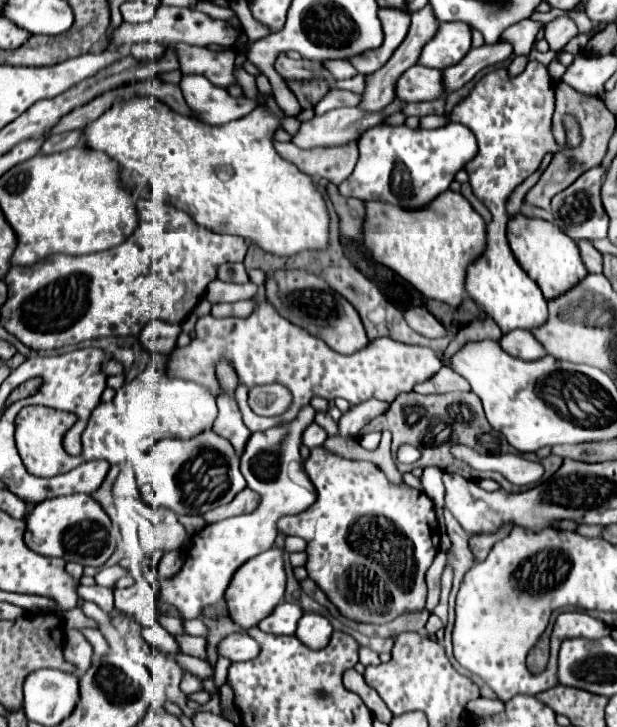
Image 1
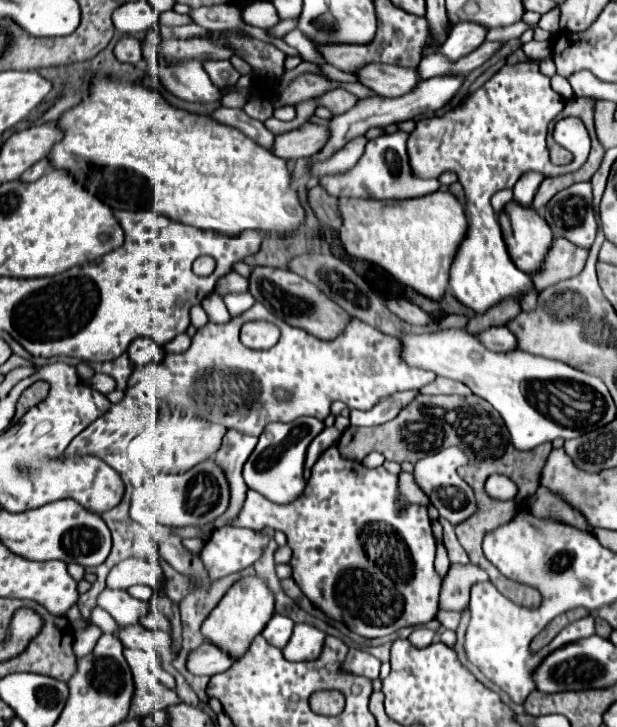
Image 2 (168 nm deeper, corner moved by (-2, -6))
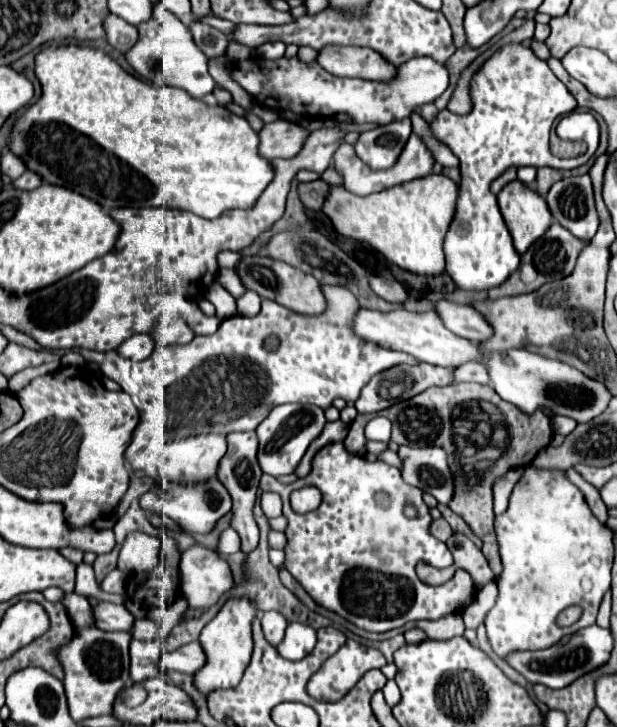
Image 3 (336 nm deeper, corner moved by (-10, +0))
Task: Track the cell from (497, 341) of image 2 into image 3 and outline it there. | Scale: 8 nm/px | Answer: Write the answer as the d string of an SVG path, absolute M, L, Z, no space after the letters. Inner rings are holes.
M440 300L436 304L436 312L442 318L444 326L460 338L468 338L472 342L484 342L492 338L492 324L472 306Z

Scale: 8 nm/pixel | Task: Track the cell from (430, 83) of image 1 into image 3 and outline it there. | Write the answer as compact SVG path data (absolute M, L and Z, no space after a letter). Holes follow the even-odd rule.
M326 46L318 52L318 64L330 74L346 78L390 82L398 74L398 68L376 54L376 50L356 46Z

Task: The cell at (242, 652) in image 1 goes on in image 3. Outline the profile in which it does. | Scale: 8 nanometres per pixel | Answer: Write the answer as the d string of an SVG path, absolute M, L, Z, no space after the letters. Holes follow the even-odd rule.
M192 642L188 646L182 646L176 652L168 652L162 654L160 658L160 672L166 670L180 670L186 674L196 674L196 670L200 670L204 666L206 654L200 646L200 642Z

